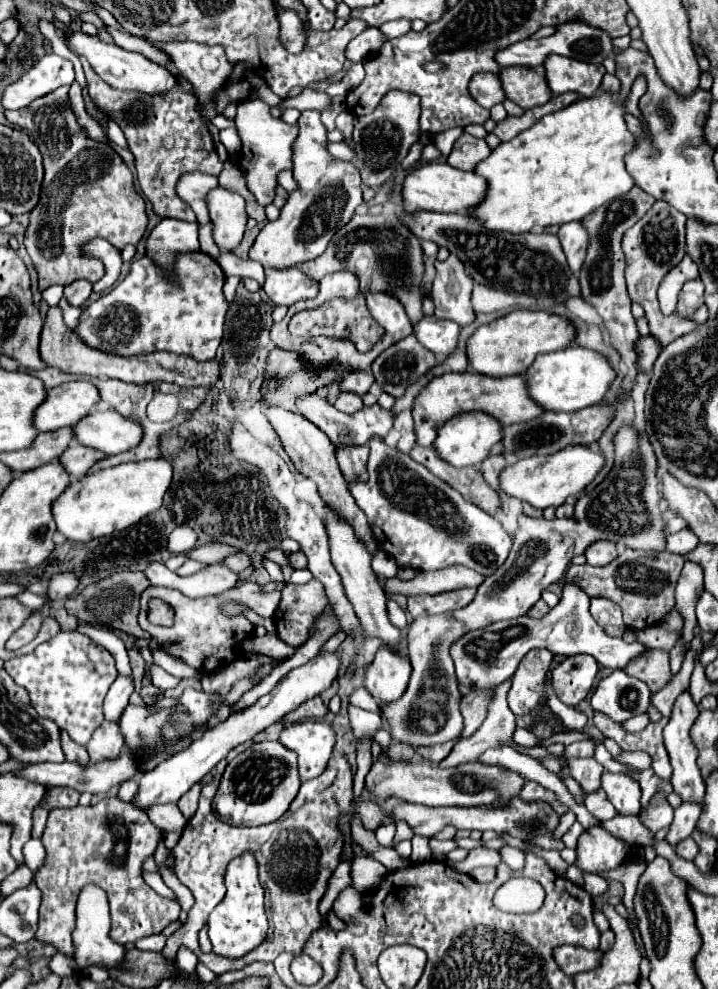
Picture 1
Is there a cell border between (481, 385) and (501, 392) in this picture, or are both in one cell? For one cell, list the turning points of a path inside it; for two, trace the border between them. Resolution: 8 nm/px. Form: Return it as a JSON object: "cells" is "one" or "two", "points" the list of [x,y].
{"cells":"one","points":[[493,386]]}

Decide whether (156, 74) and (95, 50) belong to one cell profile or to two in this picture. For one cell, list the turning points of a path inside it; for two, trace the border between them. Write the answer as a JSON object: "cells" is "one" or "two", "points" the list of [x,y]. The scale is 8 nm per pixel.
{"cells":"one","points":[[129,69]]}

